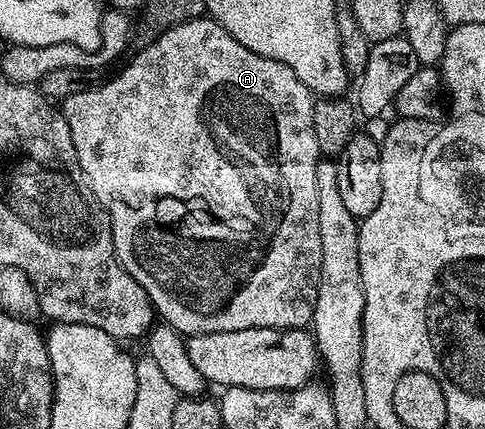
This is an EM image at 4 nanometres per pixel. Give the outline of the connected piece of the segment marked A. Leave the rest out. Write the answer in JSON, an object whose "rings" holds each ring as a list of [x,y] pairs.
{"rings":[[[203,18],[200,20],[189,20],[180,26],[172,26],[167,32],[160,33],[154,40],[149,41],[134,57],[129,57],[130,65],[123,70],[119,76],[111,78],[107,84],[99,83],[97,86],[85,88],[83,92],[77,92],[61,101],[60,111],[62,117],[68,122],[68,130],[72,134],[72,142],[76,150],[76,158],[86,175],[86,181],[90,184],[90,189],[99,202],[102,203],[103,210],[110,215],[110,225],[114,235],[114,253],[132,278],[144,286],[148,298],[154,303],[154,311],[165,323],[169,324],[182,336],[189,338],[195,336],[197,332],[227,332],[228,330],[248,330],[249,328],[306,328],[314,319],[314,304],[318,300],[318,275],[322,269],[322,251],[320,250],[320,202],[318,201],[318,162],[320,153],[316,142],[316,130],[314,129],[314,93],[296,78],[296,74],[284,62],[276,62],[272,58],[264,58],[248,46],[240,46],[224,26],[220,26],[214,20]]]}

